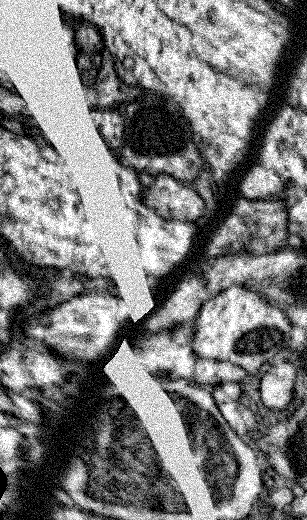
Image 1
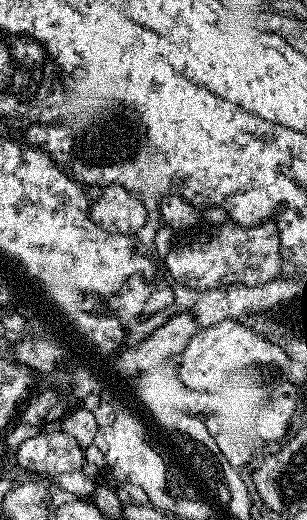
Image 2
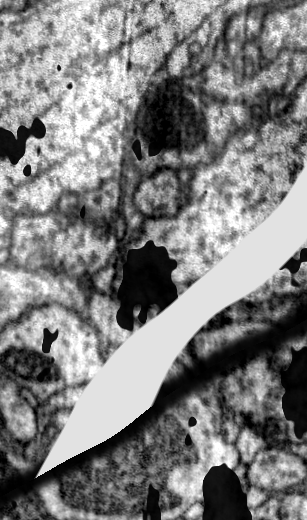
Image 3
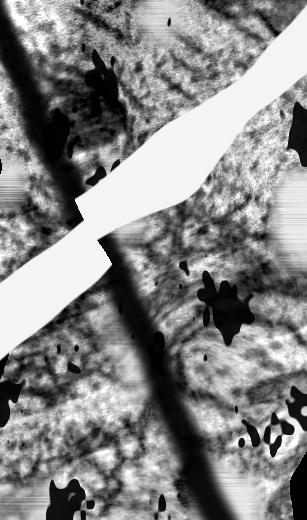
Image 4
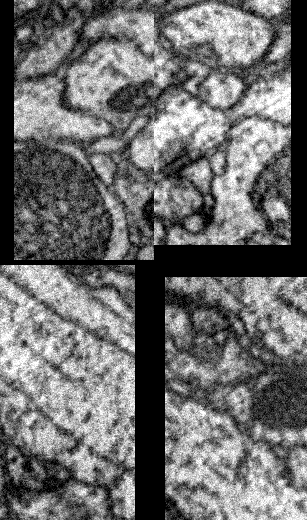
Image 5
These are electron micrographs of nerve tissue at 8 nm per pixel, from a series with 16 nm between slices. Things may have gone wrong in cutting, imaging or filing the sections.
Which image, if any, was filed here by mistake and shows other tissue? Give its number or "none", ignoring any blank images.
none

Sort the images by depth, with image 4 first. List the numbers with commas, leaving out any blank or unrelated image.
4, 5, 3, 1, 2

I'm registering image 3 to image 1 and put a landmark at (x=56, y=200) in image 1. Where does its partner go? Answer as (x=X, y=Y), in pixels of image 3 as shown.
(x=250, y=193)

